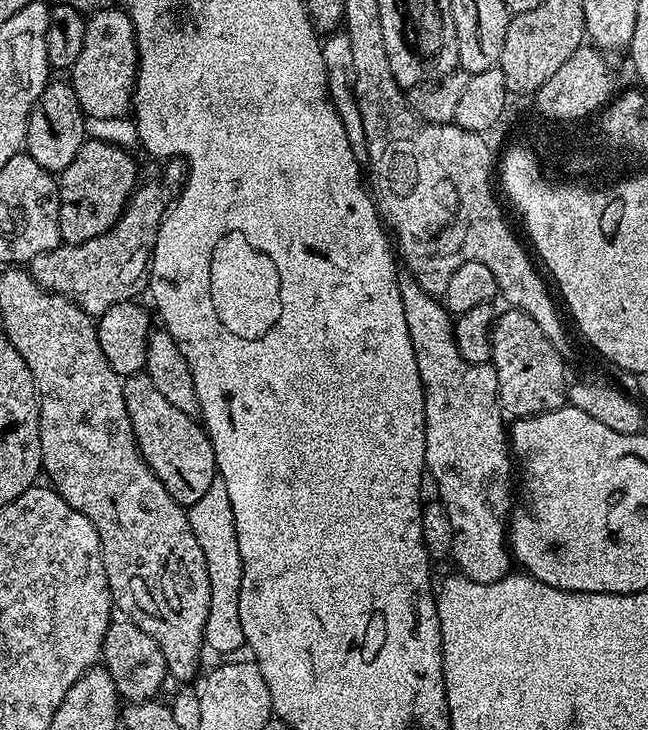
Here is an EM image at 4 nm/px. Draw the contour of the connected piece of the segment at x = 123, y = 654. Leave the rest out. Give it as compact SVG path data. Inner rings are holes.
M127 618L113 619L104 635L100 654L102 666L110 674L121 701L140 704L144 700L154 700L161 695L160 687L163 686L164 680L169 679L166 658L158 642L154 642L154 638L146 634L146 630L138 630L138 626L134 626L134 622Z

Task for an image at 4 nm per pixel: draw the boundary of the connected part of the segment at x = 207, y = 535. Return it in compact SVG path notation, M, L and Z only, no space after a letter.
M220 479L210 482L210 490L206 490L198 502L190 505L187 514L190 530L194 530L198 546L202 546L212 587L204 639L207 647L212 647L216 652L236 652L245 647L242 622L238 618L238 590L242 586L244 567L242 554L238 554L238 534L234 530L234 510L230 510L230 493L226 490L226 482Z

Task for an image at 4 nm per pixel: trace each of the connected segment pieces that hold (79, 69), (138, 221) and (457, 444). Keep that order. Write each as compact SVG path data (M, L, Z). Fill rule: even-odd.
M105 6L86 20L82 54L70 69L70 83L85 117L118 118L128 116L132 91L136 89L136 35L130 18L119 6Z
M148 168L143 169L142 179L137 183L136 188L132 192L132 198L129 200L128 204L124 207L124 213L118 218L118 222L114 226L110 226L110 230L106 230L106 234L98 234L98 238L90 238L90 242L82 242L81 244L66 244L61 243L60 247L50 250L46 254L38 254L38 258L34 258L30 262L30 271L33 280L37 284L41 284L42 287L48 292L56 292L59 296L67 296L70 302L74 302L77 306L82 309L82 311L93 318L99 318L99 316L106 310L110 310L110 306L118 306L122 302L127 300L135 301L136 296L141 291L142 293L147 289L148 286L148 266L152 262L152 251L154 250L154 242L158 238L158 230L160 229L160 224L164 220L164 213L166 211L166 203L164 204L164 188L160 185L160 176L155 172L154 169Z
M411 278L401 279L400 293L402 294L402 310L406 310L406 326L410 334L410 342L414 346L414 358L418 362L418 374L422 378L422 386L424 387L424 433L426 434L424 466L426 472L432 475L434 482L437 483L439 503L444 505L446 514L450 514L450 526L452 527L451 559L453 561L456 560L457 566L460 567L457 569L468 580L482 582L483 584L486 582L498 582L504 576L509 575L514 568L512 553L506 543L508 539L508 521L514 507L514 457L510 451L510 432L506 427L506 420L502 415L500 401L496 394L498 390L496 371L492 369L491 363L471 364L470 362L466 362L466 358L462 358L462 354L458 354L453 317L437 297L431 296L426 290L422 290L422 286L418 286L418 282Z

